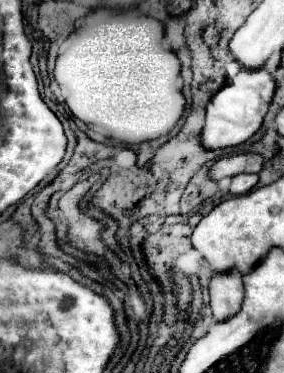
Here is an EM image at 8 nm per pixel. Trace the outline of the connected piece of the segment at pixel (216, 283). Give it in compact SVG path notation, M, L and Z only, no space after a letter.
M239 270L229 272L213 272L209 294L211 294L211 310L217 320L225 320L225 316L233 316L237 308L241 308L243 300L243 274Z

